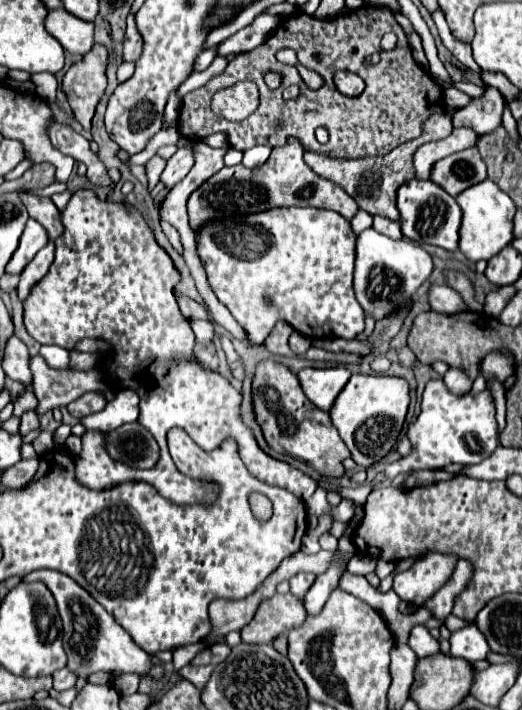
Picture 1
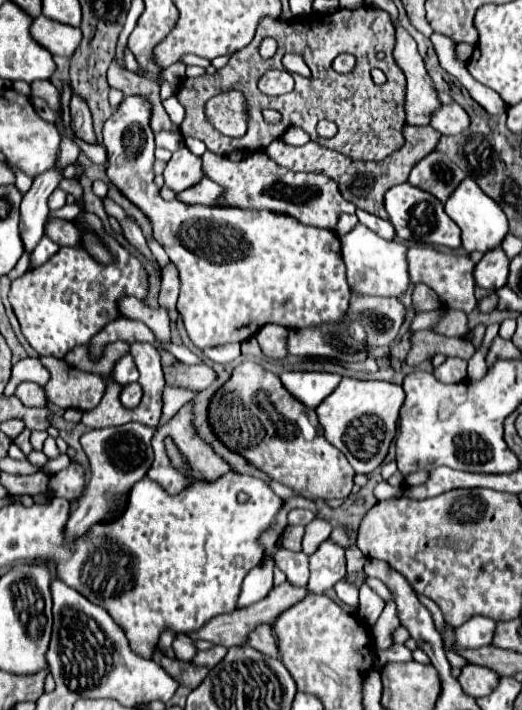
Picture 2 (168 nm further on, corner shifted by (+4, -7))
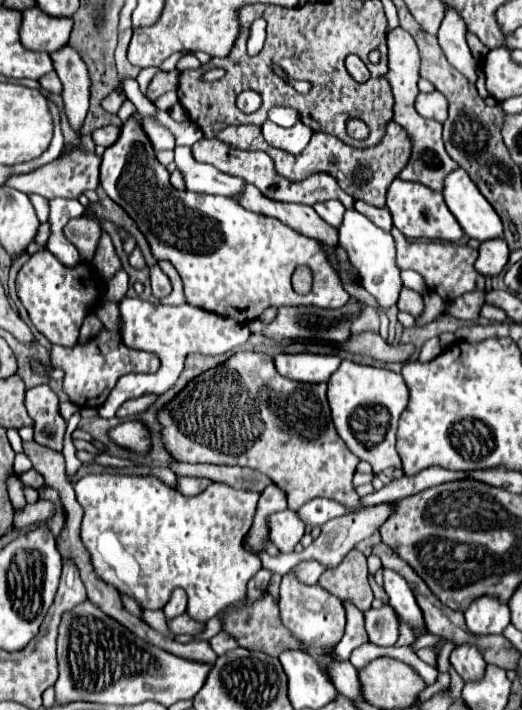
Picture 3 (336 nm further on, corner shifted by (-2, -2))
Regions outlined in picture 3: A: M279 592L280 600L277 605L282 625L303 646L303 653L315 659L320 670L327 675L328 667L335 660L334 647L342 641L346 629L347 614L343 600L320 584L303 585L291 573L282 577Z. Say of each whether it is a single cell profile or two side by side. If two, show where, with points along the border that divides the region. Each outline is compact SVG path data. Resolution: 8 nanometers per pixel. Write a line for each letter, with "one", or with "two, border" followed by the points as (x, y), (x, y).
A: one

